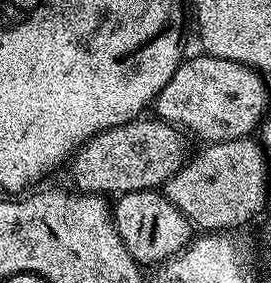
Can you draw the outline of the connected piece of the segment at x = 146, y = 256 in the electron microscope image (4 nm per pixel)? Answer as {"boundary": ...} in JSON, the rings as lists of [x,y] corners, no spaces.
{"boundary":[[[137,190],[131,194],[121,195],[113,203],[112,217],[120,240],[124,242],[124,248],[128,248],[128,252],[139,264],[165,264],[175,254],[185,250],[192,241],[189,220],[166,199],[165,193],[158,190]]]}

